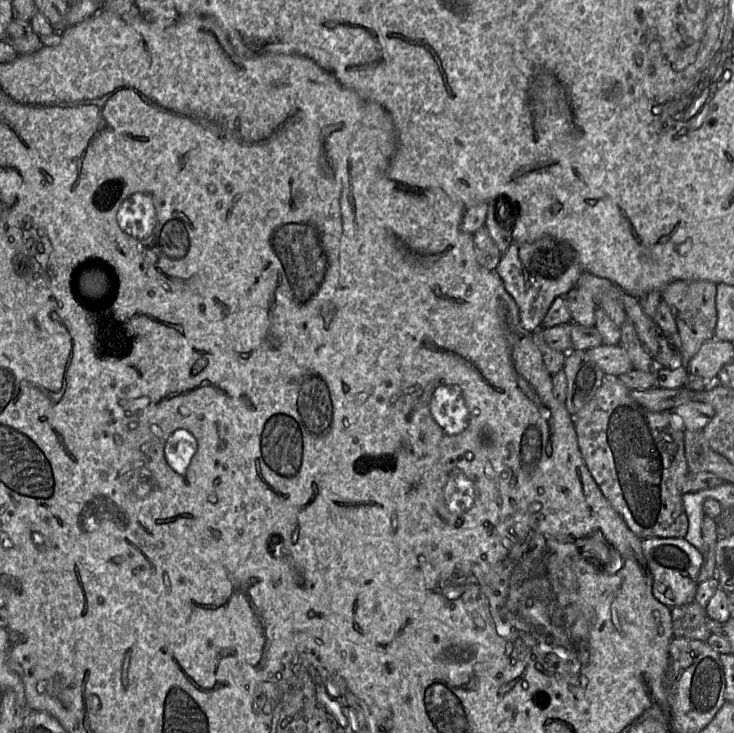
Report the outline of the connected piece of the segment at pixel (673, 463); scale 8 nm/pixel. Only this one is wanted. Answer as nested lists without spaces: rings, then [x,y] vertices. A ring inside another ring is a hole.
[[[605,374],[601,386],[596,391],[594,397],[573,416],[573,422],[577,434],[578,446],[587,469],[592,475],[594,481],[601,492],[608,500],[613,509],[623,518],[628,528],[639,538],[684,538],[688,529],[688,518],[682,502],[682,485],[689,473],[687,461],[685,458],[685,429],[676,429],[670,421],[671,413],[669,411],[654,412],[630,396],[630,389],[620,382],[618,376]]]

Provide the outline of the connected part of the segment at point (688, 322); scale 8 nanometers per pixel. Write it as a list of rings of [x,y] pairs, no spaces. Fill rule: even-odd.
[[[676,280],[662,290],[662,299],[671,308],[678,328],[681,365],[687,369],[690,360],[698,352],[702,344],[714,337],[717,323],[716,295],[717,284],[704,280]]]

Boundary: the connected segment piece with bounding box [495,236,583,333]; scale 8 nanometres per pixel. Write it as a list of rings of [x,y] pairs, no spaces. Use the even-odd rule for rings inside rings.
[[[549,236],[530,244],[512,242],[495,271],[519,308],[523,328],[531,333],[540,329],[553,301],[572,290],[583,273],[575,250],[569,244]]]

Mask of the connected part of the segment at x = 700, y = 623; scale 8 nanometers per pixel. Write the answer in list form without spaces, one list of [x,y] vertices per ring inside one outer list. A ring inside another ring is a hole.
[[[695,601],[671,608],[674,637],[707,641],[711,632],[707,627],[706,608]]]

